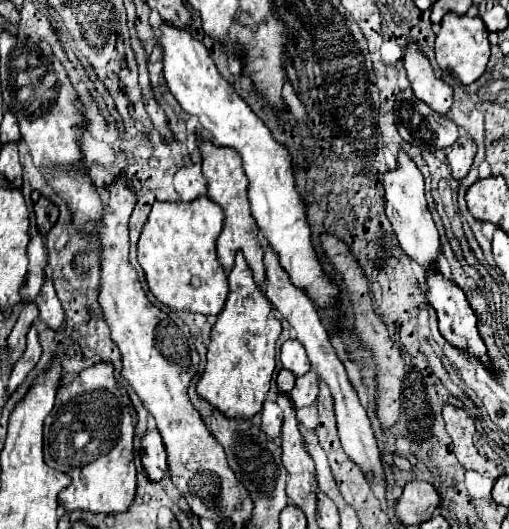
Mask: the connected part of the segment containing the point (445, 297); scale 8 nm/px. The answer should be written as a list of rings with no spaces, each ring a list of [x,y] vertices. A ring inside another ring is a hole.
[[[429,269],[429,271],[425,271],[425,285],[427,285],[425,297],[427,297],[429,305],[437,311],[441,335],[443,335],[451,345],[469,351],[469,355],[481,359],[483,365],[485,365],[487,369],[491,369],[489,359],[487,359],[487,353],[485,353],[485,345],[483,345],[483,341],[481,341],[481,337],[479,337],[479,333],[477,333],[477,317],[475,317],[473,309],[469,307],[469,303],[467,303],[467,299],[465,299],[465,293],[463,293],[453,281],[449,281],[439,269]]]

